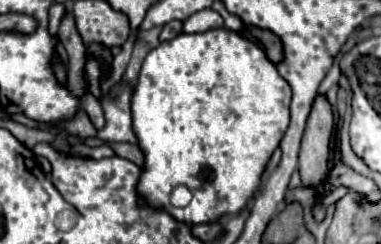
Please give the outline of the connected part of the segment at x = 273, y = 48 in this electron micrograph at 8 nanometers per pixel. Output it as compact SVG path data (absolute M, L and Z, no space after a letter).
M247 26L247 32L263 44L263 48L265 48L265 52L267 52L267 56L269 56L269 60L271 60L273 64L277 64L277 62L283 60L281 42L279 42L279 38L277 38L273 32L263 30L263 28L255 28L255 26Z

